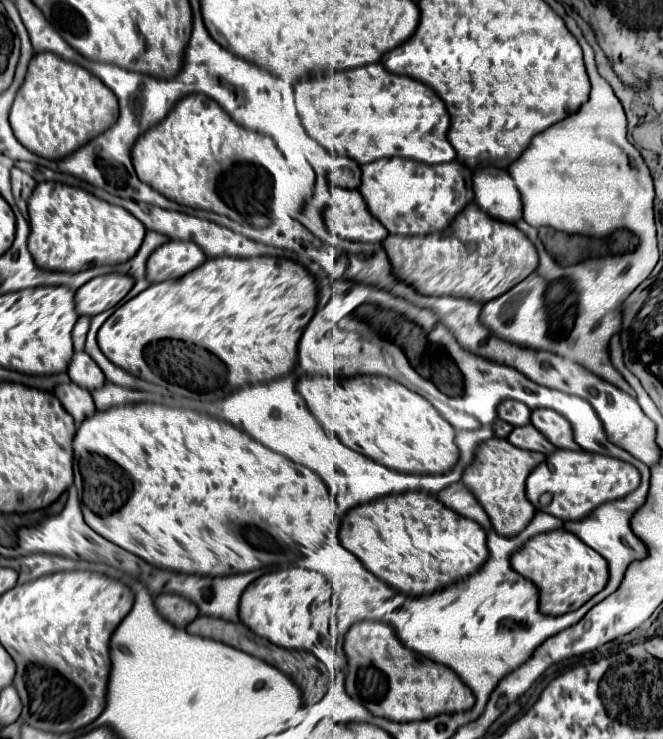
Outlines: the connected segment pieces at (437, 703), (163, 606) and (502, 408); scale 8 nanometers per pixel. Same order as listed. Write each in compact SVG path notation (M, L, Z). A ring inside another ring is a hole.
M361 621L345 635L347 677L345 691L359 699L369 713L391 721L421 721L441 713L467 711L475 705L473 691L445 665L437 665L401 645L387 623Z
M169 593L157 595L155 605L157 611L161 611L161 615L175 627L187 627L199 615L197 605L189 603L189 599L181 595L169 595Z
M503 401L499 407L497 407L497 415L499 419L511 423L511 425L529 425L529 415L531 415L531 409L519 401Z

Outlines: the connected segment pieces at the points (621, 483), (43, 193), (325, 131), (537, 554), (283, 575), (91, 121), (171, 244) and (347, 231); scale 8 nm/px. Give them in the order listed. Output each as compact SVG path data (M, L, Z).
M555 449L537 469L531 471L527 477L527 499L539 507L541 493L551 493L553 501L543 511L563 519L563 521L577 521L587 517L597 505L621 499L639 487L641 473L631 465L615 457L591 453L591 451L569 451L569 449Z
M37 183L29 197L29 251L41 269L81 271L93 265L117 265L131 259L147 233L143 223L123 207L65 183Z
M381 63L335 71L321 79L303 79L295 83L295 105L305 131L335 155L355 159L359 165L383 157L407 157L423 163L449 163L457 155L447 141L449 113L445 103L425 83L407 75L393 75Z
M565 529L539 533L537 537L531 537L511 557L511 565L517 573L521 573L539 587L539 609L547 615L561 615L579 609L593 595L597 595L609 579L607 561Z
M291 567L275 573L265 573L255 579L241 595L239 617L241 621L259 637L269 639L271 643L285 649L305 649L317 653L319 649L329 649L329 613L331 613L331 591L325 577L317 571Z
M47 51L33 55L25 81L13 101L9 119L15 137L23 147L47 159L63 159L113 125L117 115L117 97L109 87L81 65Z
M167 241L149 257L147 279L151 283L161 283L165 279L183 277L197 269L205 259L205 253L193 241Z
M335 187L333 197L335 197L333 205L329 205L327 211L325 211L325 225L337 237L349 239L349 241L361 241L361 243L381 243L389 235L385 231L385 227L371 213L367 213L367 205L365 205L365 201L363 201L363 197L361 197L361 193L357 189L349 191L349 189Z

